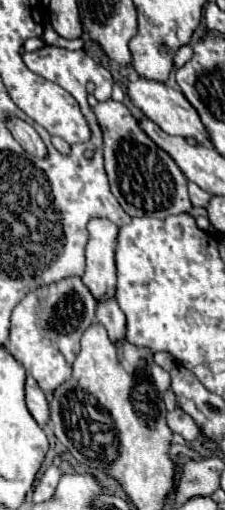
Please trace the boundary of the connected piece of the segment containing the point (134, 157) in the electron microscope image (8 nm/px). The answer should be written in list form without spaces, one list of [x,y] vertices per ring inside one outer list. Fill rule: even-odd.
[[[99,102],[93,112],[103,130],[105,142],[105,172],[109,176],[111,192],[123,206],[123,210],[135,216],[165,218],[171,214],[189,212],[193,208],[187,194],[187,178],[173,162],[173,158],[161,150],[137,124],[137,118],[121,102]],[[175,186],[175,192],[173,192]]]

